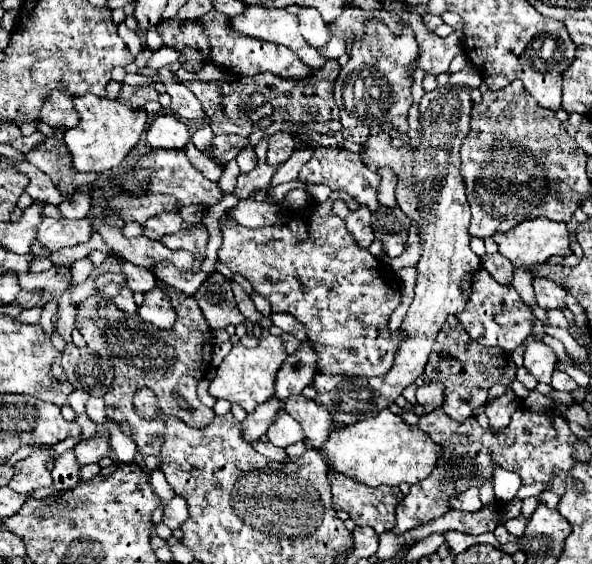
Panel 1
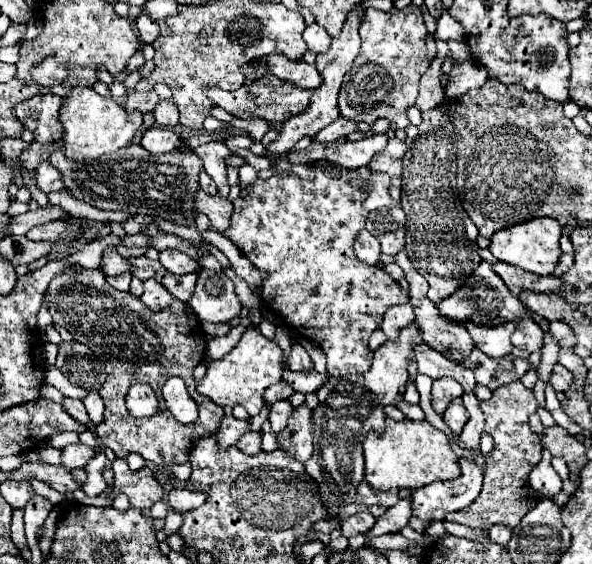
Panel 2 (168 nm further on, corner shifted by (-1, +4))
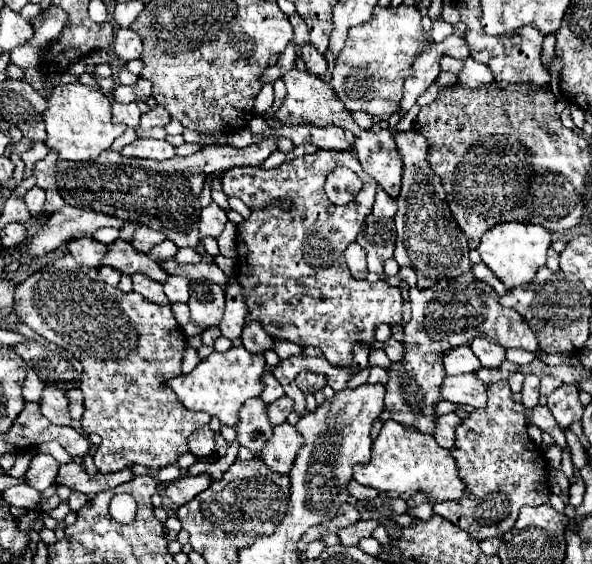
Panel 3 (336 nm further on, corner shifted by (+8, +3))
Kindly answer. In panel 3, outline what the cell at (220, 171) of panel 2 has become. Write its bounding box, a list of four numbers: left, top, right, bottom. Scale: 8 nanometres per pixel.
[198,202,228,238]

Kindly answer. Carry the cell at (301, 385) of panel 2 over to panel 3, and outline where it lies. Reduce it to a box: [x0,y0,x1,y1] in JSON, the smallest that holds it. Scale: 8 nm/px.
[260,374,284,404]

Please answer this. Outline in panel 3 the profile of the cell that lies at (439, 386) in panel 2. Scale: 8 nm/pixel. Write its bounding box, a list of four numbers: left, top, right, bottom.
[442,374,486,408]

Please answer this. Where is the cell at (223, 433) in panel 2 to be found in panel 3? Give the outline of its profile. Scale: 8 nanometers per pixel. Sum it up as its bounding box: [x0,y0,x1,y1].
[188,426,214,458]

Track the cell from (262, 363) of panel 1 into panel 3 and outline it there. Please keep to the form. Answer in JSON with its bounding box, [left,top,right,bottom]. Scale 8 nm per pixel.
[166,346,266,426]

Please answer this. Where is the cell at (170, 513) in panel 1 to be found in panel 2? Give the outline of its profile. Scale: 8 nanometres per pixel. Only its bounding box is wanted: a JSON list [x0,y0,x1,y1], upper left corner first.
[167,489,205,513]

